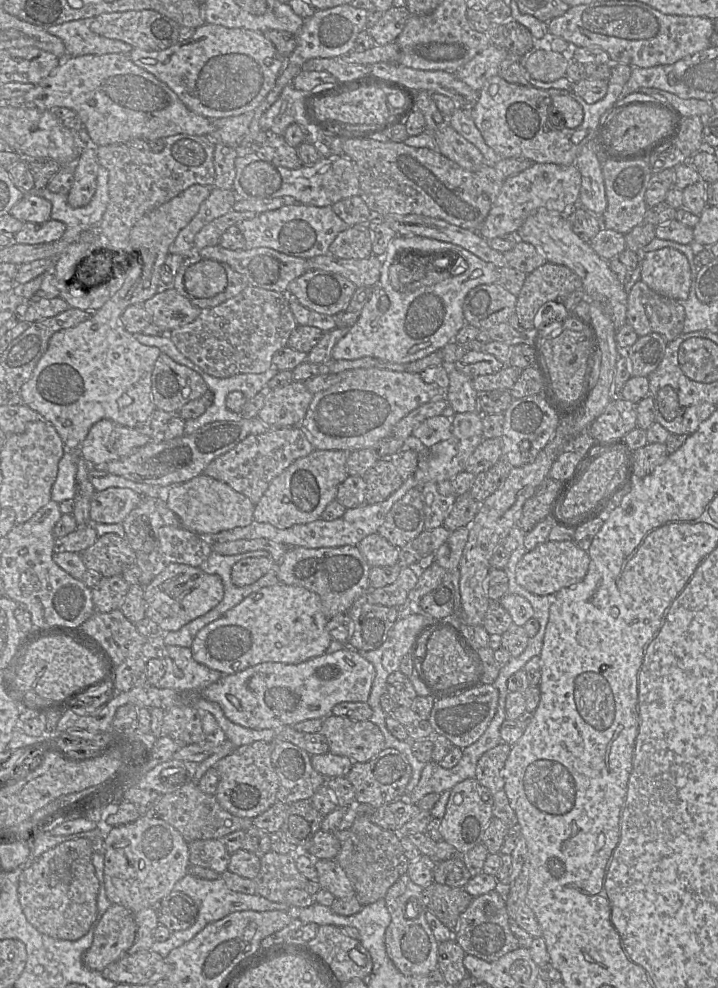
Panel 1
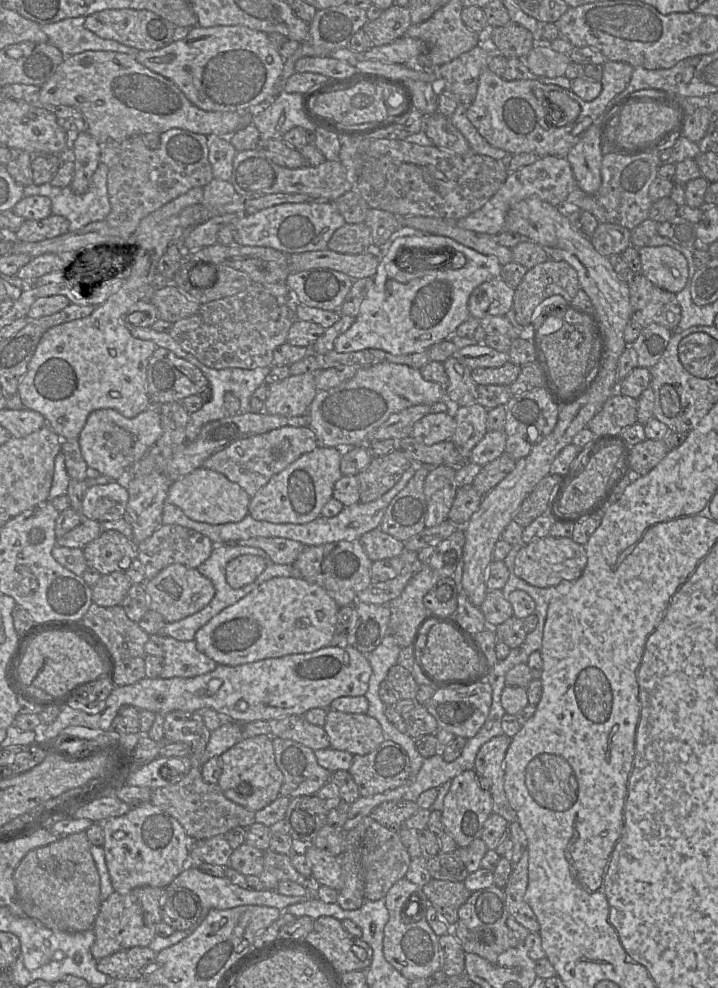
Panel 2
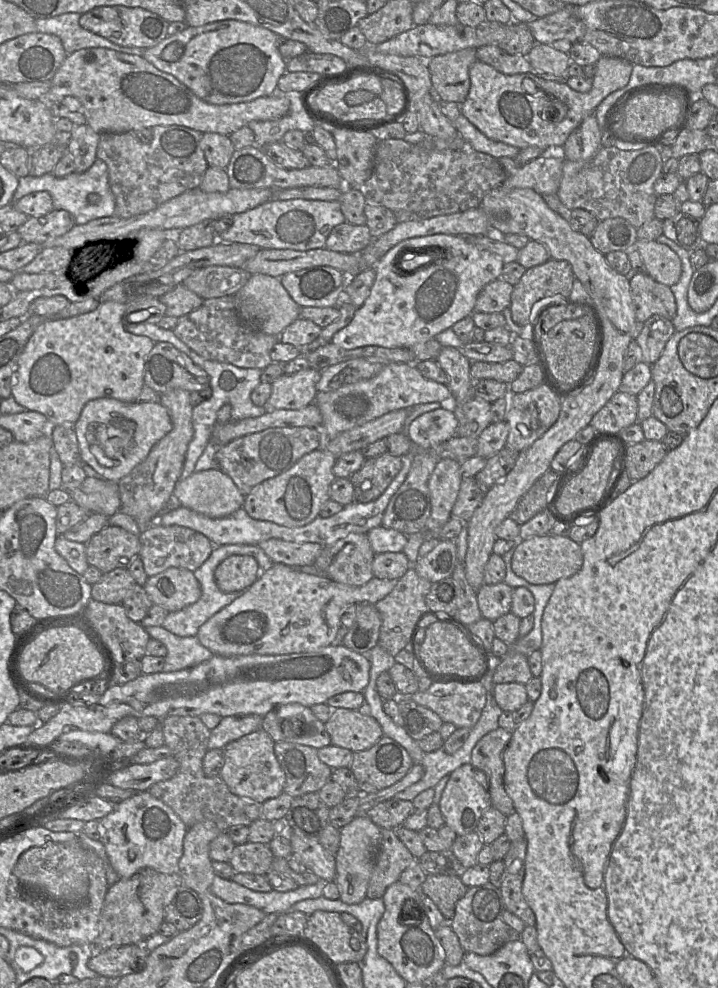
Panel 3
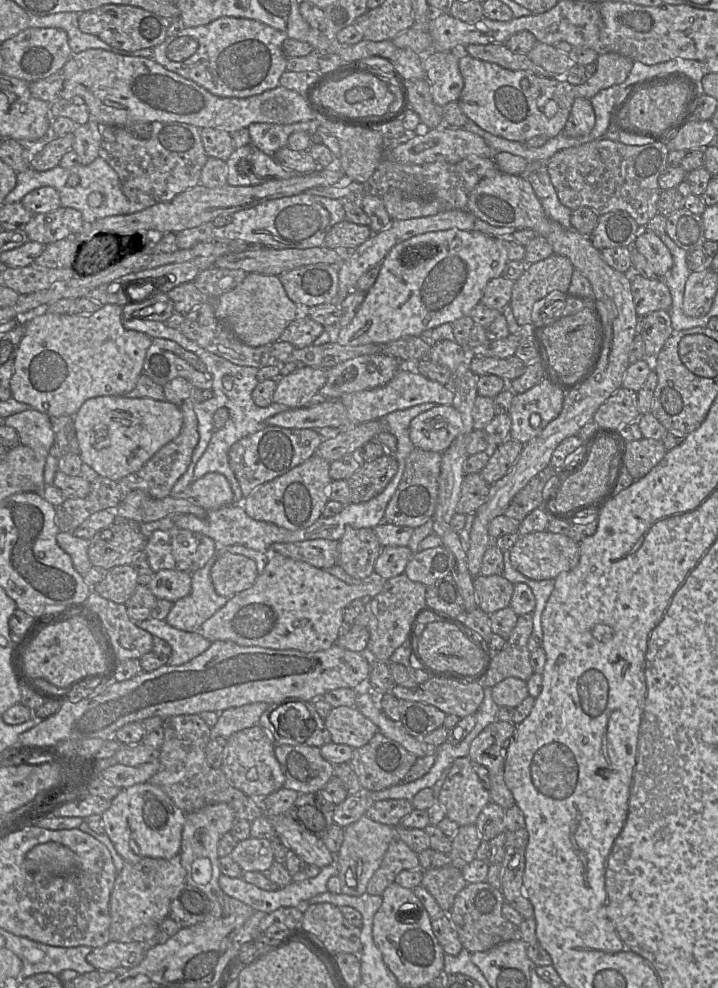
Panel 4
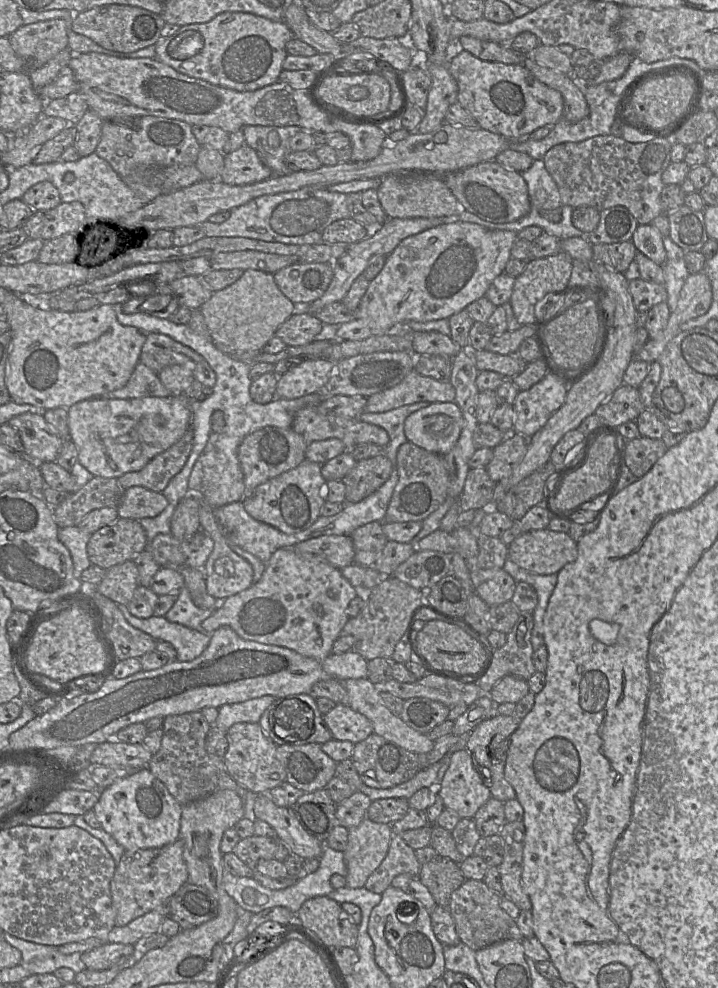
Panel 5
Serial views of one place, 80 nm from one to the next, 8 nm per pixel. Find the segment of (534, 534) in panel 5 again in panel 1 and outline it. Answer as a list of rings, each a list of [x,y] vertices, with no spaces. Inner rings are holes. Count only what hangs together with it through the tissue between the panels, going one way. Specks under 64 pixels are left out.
[[[547,540],[523,555],[515,569],[517,583],[536,595],[555,594],[562,588],[580,582],[587,574],[590,557],[574,541]]]

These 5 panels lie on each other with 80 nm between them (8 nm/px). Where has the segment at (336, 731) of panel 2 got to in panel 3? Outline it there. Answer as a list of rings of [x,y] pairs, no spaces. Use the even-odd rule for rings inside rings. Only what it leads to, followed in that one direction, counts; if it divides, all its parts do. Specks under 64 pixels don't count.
[[[364,704],[364,710],[363,709],[361,709],[361,710],[351,710],[351,709],[346,709],[346,708],[336,708],[336,709],[333,710],[330,718],[324,724],[325,724],[326,731],[328,732],[328,734],[331,738],[331,744],[334,745],[334,746],[349,749],[352,752],[363,751],[363,750],[367,750],[367,749],[371,748],[383,736],[383,731],[382,731],[381,726],[379,725],[379,723],[372,716],[368,715],[365,712],[365,704]]]

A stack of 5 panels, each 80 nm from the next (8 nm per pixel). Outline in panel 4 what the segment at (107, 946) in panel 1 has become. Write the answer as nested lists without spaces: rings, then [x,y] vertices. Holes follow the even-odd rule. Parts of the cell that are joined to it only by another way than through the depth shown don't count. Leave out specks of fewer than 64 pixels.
[[[180,855],[171,859],[142,858],[137,863],[126,863],[117,874],[110,896],[110,941],[130,942],[130,932],[145,923],[158,923],[168,917],[171,901],[186,883],[186,870],[180,862]]]

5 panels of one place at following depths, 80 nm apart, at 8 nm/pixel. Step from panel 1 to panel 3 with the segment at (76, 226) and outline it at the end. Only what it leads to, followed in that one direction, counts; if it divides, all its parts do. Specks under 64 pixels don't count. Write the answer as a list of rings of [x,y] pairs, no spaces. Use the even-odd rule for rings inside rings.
[[[99,158],[83,173],[73,172],[62,178],[55,177],[53,173],[48,173],[40,177],[27,175],[18,180],[18,186],[14,192],[12,203],[15,203],[28,194],[46,191],[51,196],[53,208],[68,211],[73,216],[76,225],[86,224],[91,220],[114,215],[116,201],[109,185],[108,166]],[[90,193],[97,193],[100,196],[97,204],[92,205],[88,202],[87,196]]]

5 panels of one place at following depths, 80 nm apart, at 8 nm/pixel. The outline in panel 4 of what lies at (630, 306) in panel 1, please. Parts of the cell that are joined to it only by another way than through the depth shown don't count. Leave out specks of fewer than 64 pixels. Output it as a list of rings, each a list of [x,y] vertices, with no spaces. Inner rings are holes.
[[[637,274],[631,281],[631,292],[638,317],[645,317],[658,310],[668,311],[671,307],[672,297],[669,288],[662,279],[647,279]]]

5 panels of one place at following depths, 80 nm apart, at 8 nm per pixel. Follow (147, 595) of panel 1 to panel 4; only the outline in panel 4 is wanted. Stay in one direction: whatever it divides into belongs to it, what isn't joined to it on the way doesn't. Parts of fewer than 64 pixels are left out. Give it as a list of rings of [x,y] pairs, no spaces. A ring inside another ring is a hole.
[[[163,569],[156,572],[148,588],[157,599],[175,602],[191,592],[191,574],[188,572]]]

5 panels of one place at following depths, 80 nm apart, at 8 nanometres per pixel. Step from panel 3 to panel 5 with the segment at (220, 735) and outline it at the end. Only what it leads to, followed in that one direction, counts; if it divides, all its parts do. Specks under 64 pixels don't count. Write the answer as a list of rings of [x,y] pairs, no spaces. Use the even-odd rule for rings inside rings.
[[[265,695],[244,702],[224,704],[218,709],[218,717],[215,726],[227,731],[235,723],[259,723],[264,711],[275,701],[275,697]]]

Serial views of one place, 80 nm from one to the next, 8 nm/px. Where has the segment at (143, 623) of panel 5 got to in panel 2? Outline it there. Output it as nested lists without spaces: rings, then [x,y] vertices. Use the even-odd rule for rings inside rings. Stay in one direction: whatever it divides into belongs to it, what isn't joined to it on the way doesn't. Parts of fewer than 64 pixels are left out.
[[[163,633],[159,635],[164,650],[164,668],[160,678],[191,678],[213,671],[217,663],[200,652],[195,639],[179,641]]]

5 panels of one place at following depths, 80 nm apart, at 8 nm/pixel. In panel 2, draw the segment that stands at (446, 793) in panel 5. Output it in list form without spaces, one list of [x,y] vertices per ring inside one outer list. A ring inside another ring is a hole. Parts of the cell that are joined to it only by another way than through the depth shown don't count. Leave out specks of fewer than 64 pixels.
[[[475,770],[464,771],[451,780],[451,786],[444,798],[441,811],[444,830],[456,842],[458,847],[465,847],[480,839],[484,823],[494,813],[490,791],[483,790]]]

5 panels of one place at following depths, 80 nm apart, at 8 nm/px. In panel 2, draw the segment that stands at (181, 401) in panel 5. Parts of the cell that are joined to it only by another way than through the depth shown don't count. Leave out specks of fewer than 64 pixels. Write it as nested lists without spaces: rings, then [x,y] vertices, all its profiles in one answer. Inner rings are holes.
[[[156,404],[134,418],[126,418],[114,409],[92,411],[78,436],[81,453],[88,467],[113,480],[128,477],[128,468],[141,459],[162,435],[161,415]]]

